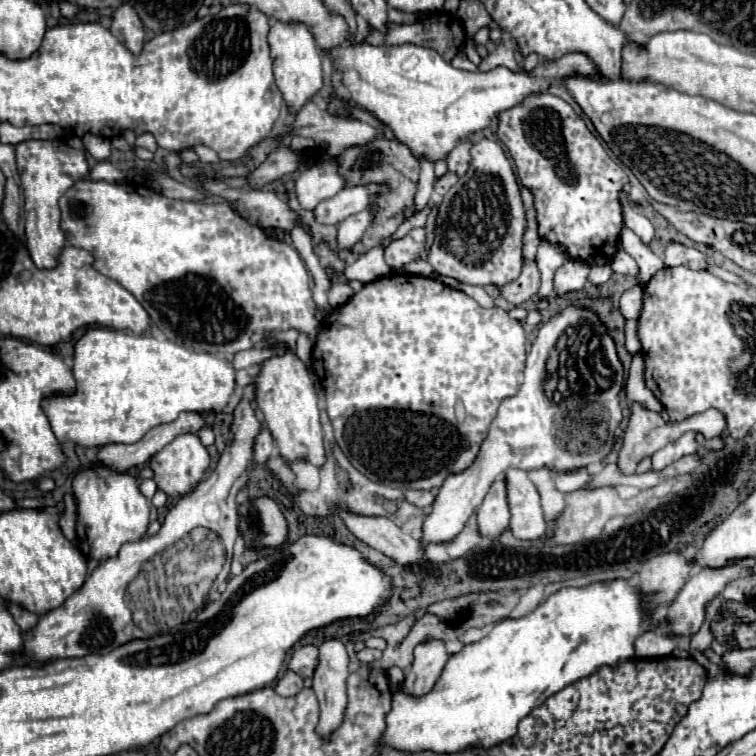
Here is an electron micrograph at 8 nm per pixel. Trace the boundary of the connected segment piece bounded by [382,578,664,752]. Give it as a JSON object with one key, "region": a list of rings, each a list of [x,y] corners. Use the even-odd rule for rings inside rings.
{"region":[[[624,578],[592,582],[582,588],[560,588],[534,612],[494,624],[480,642],[466,644],[458,654],[450,656],[432,692],[412,698],[398,690],[392,696],[392,710],[386,716],[382,746],[408,752],[460,752],[472,746],[496,746],[512,738],[516,734],[516,724],[556,690],[562,690],[588,674],[596,674],[602,666],[620,666],[620,662],[636,656],[636,638],[662,624],[664,620],[658,620],[656,612],[644,606],[644,594],[632,588]]]}

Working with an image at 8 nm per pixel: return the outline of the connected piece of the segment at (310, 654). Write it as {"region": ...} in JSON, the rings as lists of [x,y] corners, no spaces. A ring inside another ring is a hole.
{"region":[[[302,646],[292,654],[290,670],[300,674],[302,678],[312,678],[318,662],[318,648],[316,646]]]}

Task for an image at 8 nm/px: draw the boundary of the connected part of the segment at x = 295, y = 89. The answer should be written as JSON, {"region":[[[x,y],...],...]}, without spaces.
{"region":[[[272,22],[268,44],[274,60],[274,78],[284,102],[292,112],[298,112],[322,88],[322,60],[312,30],[302,22]]]}

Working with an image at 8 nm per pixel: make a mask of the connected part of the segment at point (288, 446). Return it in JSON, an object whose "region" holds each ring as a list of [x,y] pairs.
{"region":[[[286,350],[284,356],[274,356],[260,366],[260,372],[254,376],[254,384],[256,402],[264,414],[264,426],[274,436],[282,458],[288,460],[288,464],[294,460],[306,460],[316,468],[324,466],[326,450],[322,440],[320,408],[308,368],[296,358],[296,354]]]}

